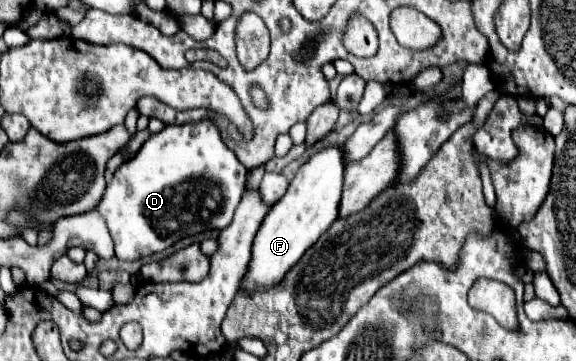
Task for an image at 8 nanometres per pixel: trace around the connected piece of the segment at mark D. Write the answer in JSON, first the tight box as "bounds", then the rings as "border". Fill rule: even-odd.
{"bounds":[98,120,248,260],"border":[[[212,120],[188,122],[180,126],[166,126],[162,132],[152,134],[140,152],[124,162],[108,184],[98,212],[104,216],[110,236],[120,260],[140,260],[170,248],[174,242],[206,232],[224,230],[234,216],[234,210],[244,194],[248,170],[238,162],[236,154],[222,142],[218,126]]]}

